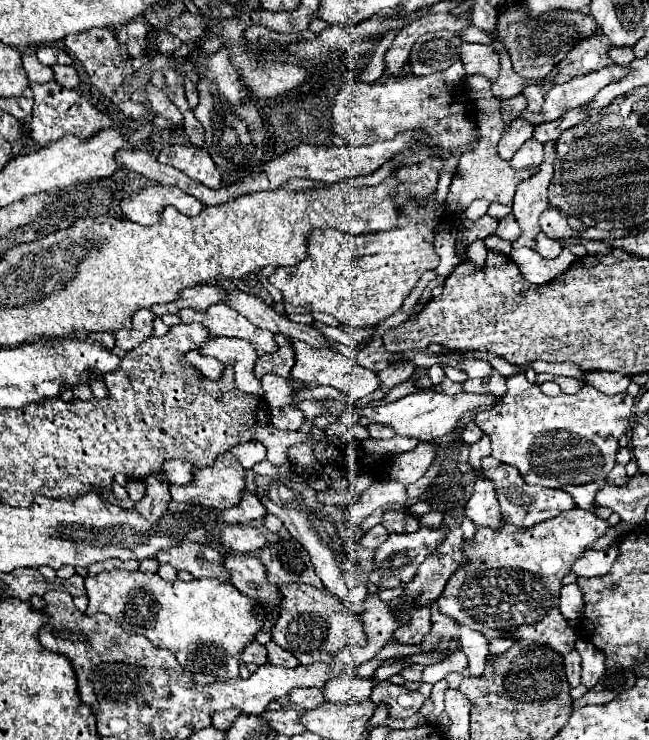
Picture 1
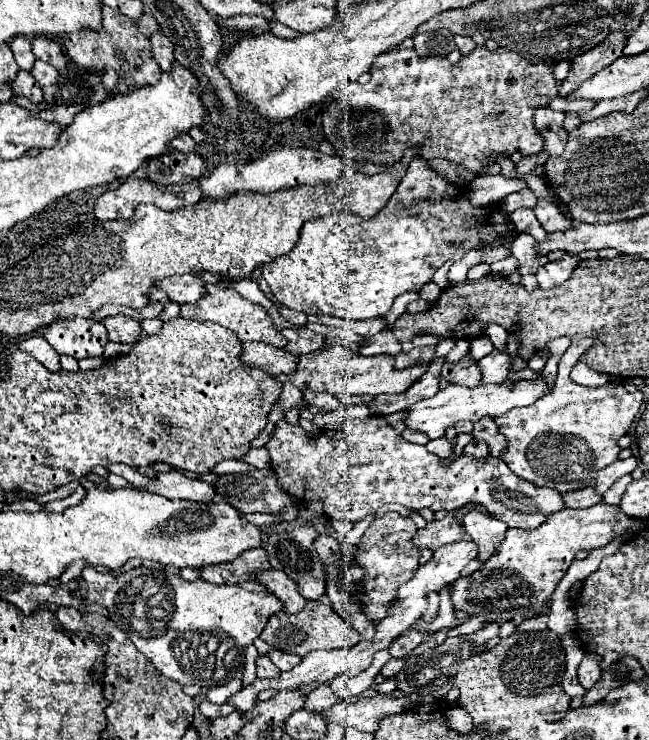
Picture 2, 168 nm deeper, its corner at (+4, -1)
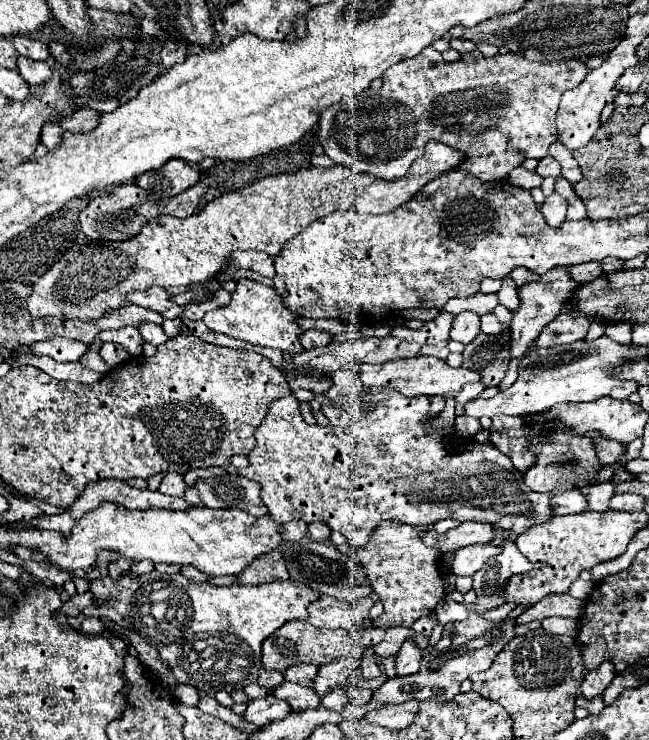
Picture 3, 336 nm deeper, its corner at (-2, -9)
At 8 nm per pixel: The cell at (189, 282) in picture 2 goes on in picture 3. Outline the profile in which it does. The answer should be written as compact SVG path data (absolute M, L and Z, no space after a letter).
M152 286L152 288L142 290L142 292L130 292L128 302L156 310L164 318L178 318L184 312L184 306L172 302L170 292L166 288L160 288L160 286Z

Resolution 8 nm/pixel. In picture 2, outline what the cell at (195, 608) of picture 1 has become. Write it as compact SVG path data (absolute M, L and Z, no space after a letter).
M86 566L82 578L88 584L86 602L104 606L110 612L110 618L120 624L160 674L166 674L178 684L198 684L206 690L242 678L244 648L260 636L268 618L284 608L282 602L260 582L186 582L180 576L150 570L146 566L128 570L120 576L104 574Z

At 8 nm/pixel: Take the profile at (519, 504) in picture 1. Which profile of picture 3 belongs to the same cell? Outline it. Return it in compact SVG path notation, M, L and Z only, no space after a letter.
M384 390L384 398L368 398L366 394L364 402L370 402L374 412L344 428L308 426L300 412L300 400L294 396L280 398L270 406L264 422L256 430L256 446L248 454L250 466L240 468L238 472L262 484L262 500L276 522L282 524L294 518L302 518L304 522L322 520L332 530L342 532L352 548L360 548L382 520L396 520L412 526L434 524L440 518L456 518L460 522L474 520L510 530L518 536L552 518L550 496L524 486L522 474L514 466L496 466L496 462L490 460L490 454L502 452L492 444L480 446L470 440L462 442L456 438L424 434L420 426L426 426L428 430L428 420L432 418L430 400L426 396L406 398L404 394Z

